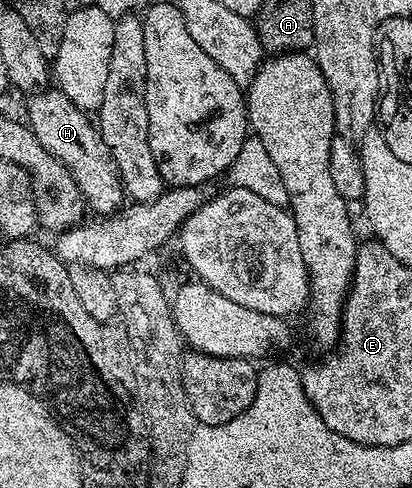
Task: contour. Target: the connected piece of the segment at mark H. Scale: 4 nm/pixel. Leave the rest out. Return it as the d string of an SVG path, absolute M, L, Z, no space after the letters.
M56 86L31 93L27 100L28 127L32 129L38 142L42 142L42 146L46 146L46 150L70 170L74 182L78 182L78 190L82 190L85 205L91 211L93 208L100 218L119 212L126 200L124 183L120 180L120 172L116 169L110 150L101 138L93 117L74 106L74 102L70 102L70 98L66 98L66 94Z

